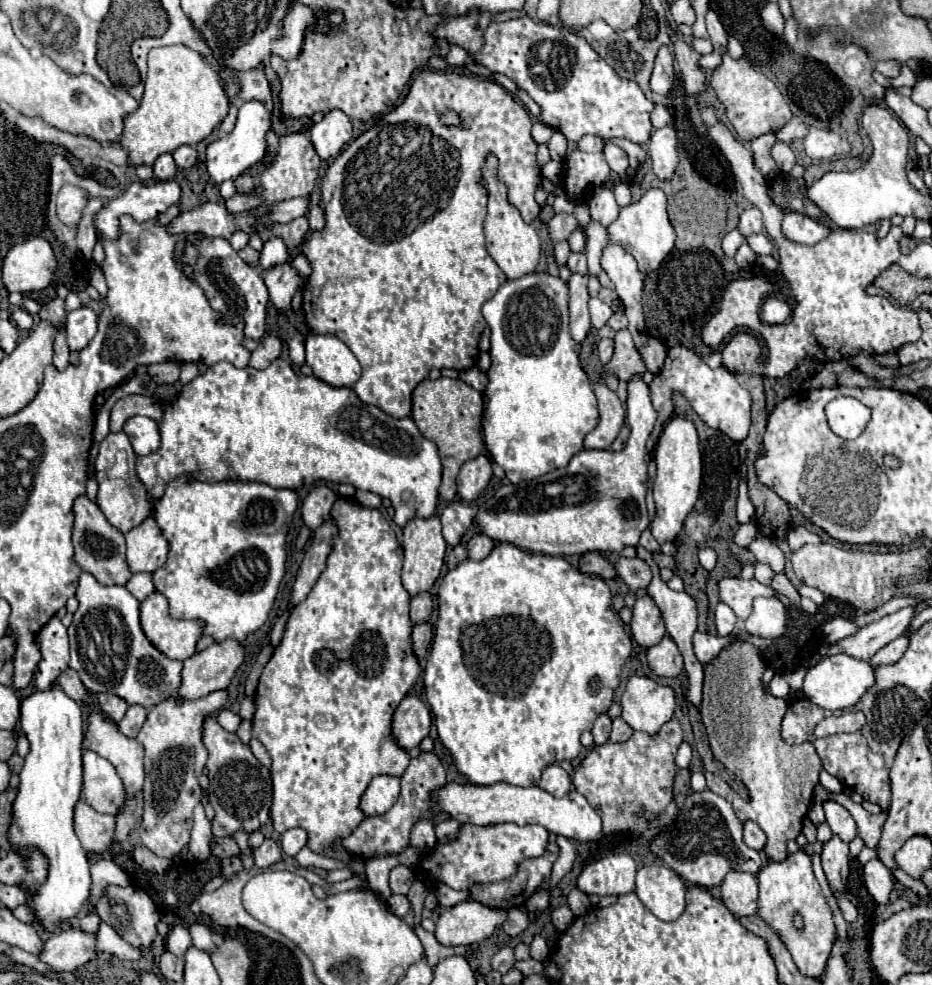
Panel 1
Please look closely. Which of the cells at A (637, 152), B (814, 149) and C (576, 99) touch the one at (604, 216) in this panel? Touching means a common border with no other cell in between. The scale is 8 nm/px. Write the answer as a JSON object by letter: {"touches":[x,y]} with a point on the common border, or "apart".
{"A":"apart","B":"apart","C":"apart"}

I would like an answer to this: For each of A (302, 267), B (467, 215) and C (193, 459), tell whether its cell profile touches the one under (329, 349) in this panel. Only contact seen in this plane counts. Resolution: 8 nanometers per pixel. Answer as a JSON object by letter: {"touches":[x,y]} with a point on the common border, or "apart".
{"A":"apart","B":{"touches":[347,348]},"C":{"touches":[330,384]}}

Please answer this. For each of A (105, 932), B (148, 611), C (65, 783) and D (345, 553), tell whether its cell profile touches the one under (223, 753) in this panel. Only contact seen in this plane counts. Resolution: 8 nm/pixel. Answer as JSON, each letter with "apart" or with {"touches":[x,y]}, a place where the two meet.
{"A":"apart","B":"apart","C":"apart","D":{"touches":[272,793]}}

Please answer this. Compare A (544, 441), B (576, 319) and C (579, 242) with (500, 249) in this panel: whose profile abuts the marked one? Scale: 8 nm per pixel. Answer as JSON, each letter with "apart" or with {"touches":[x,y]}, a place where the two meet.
{"A":{"touches":[520,276]},"B":"apart","C":"apart"}

